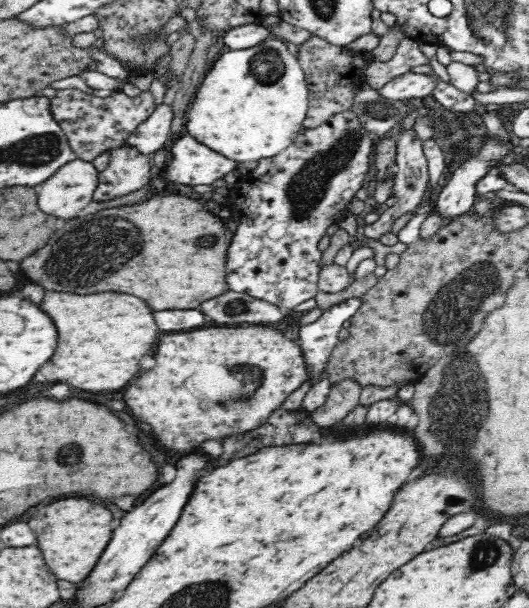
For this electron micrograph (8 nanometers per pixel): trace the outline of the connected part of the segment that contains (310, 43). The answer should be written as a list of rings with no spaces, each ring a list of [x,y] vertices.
[[[313,36],[304,44],[299,45],[298,61],[305,73],[306,85],[309,89],[308,113],[303,126],[305,129],[317,127],[327,122],[334,114],[349,111],[355,88],[364,81],[363,68],[371,61],[371,52],[353,51],[348,47],[331,45],[325,40]]]

